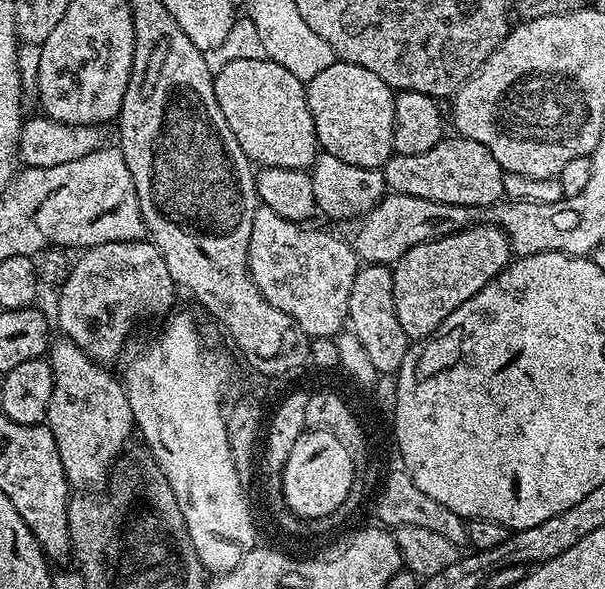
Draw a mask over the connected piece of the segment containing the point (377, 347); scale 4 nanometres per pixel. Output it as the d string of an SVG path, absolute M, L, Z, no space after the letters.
M366 264L358 269L356 280L352 280L346 316L349 329L356 336L356 340L364 344L364 352L368 352L368 357L372 359L372 368L376 368L382 376L397 375L412 342L406 337L404 328L400 328L400 320L396 320L394 275L389 265Z

